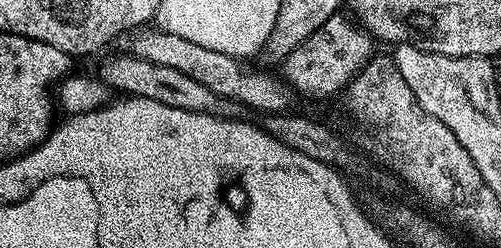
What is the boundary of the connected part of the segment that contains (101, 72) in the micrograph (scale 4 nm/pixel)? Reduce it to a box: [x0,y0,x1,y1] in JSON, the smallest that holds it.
[94,54,250,120]

